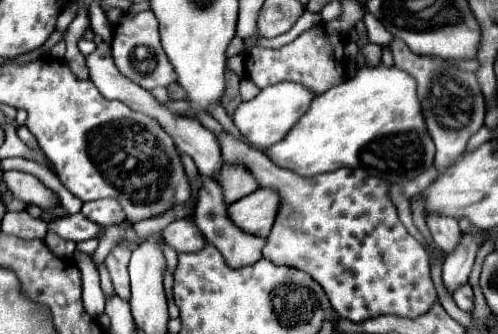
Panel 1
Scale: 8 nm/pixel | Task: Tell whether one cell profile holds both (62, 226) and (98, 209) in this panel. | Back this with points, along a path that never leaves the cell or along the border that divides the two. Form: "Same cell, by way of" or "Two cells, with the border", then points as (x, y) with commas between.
Two cells, with the border (80, 213), (83, 214), (83, 216), (89, 218), (89, 220), (95, 222), (95, 224), (102, 226), (103, 228)

